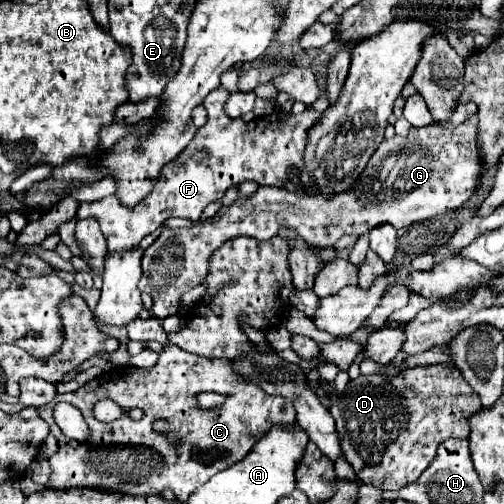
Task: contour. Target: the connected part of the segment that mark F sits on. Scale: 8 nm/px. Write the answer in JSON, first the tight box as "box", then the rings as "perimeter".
{"box":[76,87,322,253],"perimeter":[[[218,87],[204,99],[202,105],[208,111],[208,123],[198,129],[196,137],[176,159],[162,167],[154,191],[134,209],[122,205],[114,195],[80,205],[76,217],[94,217],[100,223],[110,253],[122,253],[130,247],[138,247],[146,235],[156,231],[160,223],[170,217],[198,221],[206,205],[220,201],[230,187],[238,187],[242,181],[284,187],[290,181],[292,169],[298,169],[302,187],[316,187],[314,175],[306,169],[304,151],[308,147],[308,131],[322,119],[322,113],[312,109],[306,109],[300,115],[274,111],[266,117],[256,117],[246,123],[242,119],[226,117],[222,111],[226,93],[228,91],[224,87]]]}

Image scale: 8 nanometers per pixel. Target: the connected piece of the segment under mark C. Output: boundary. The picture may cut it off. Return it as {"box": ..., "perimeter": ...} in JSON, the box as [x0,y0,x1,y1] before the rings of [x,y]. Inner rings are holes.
{"box":[46,345,296,503],"perimeter":[[[166,345],[164,351],[162,351],[162,359],[152,367],[152,369],[138,369],[138,367],[118,367],[118,369],[112,369],[112,371],[106,371],[102,377],[96,377],[92,381],[88,381],[84,387],[80,387],[78,391],[72,391],[72,393],[64,393],[64,395],[58,395],[56,397],[58,401],[70,401],[72,405],[80,407],[80,411],[84,413],[84,419],[86,423],[90,423],[90,439],[92,443],[90,445],[84,445],[84,447],[60,447],[60,451],[56,453],[56,457],[50,459],[50,467],[52,467],[52,479],[46,487],[104,487],[106,485],[106,469],[102,469],[98,457],[96,457],[96,451],[100,449],[124,449],[124,447],[130,447],[130,449],[150,449],[150,451],[156,451],[158,455],[162,455],[164,459],[170,457],[170,443],[168,443],[168,437],[164,433],[156,433],[154,431],[154,421],[158,419],[164,419],[170,423],[170,433],[168,435],[178,435],[178,439],[182,439],[182,447],[178,451],[178,457],[180,453],[186,455],[184,457],[184,469],[182,465],[178,463],[176,459],[176,477],[174,477],[174,471],[170,473],[170,487],[176,495],[178,501],[186,503],[186,499],[190,497],[190,493],[206,483],[212,475],[216,475],[218,471],[224,471],[226,467],[230,467],[232,463],[236,461],[242,461],[248,451],[254,447],[254,443],[266,435],[266,431],[270,431],[274,425],[292,425],[296,421],[296,415],[294,415],[294,407],[292,403],[286,399],[286,397],[276,397],[276,395],[268,395],[264,393],[258,385],[252,385],[252,383],[246,383],[242,381],[240,383],[240,377],[238,373],[232,369],[232,361],[230,359],[202,359],[200,355],[190,355],[186,351],[182,351],[180,347],[176,345]],[[202,391],[214,391],[214,393],[222,393],[226,395],[226,403],[214,407],[214,409],[202,409],[196,401],[196,395],[202,393]],[[104,397],[110,397],[112,401],[116,401],[120,407],[124,409],[130,409],[130,407],[140,407],[144,411],[144,419],[140,421],[132,421],[128,419],[126,415],[120,419],[120,421],[114,421],[114,423],[100,423],[94,419],[92,415],[92,405],[98,401],[98,399],[104,399]],[[202,453],[210,453],[210,463],[204,463],[206,457],[202,457]]]}

